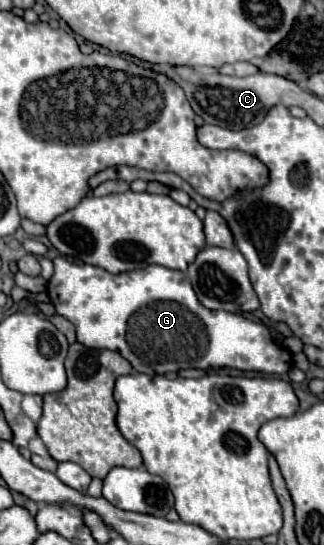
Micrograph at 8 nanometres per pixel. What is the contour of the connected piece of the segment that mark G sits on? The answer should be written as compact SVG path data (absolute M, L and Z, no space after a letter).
M56 257L54 259L54 275L48 281L48 295L56 307L56 313L66 317L70 323L74 323L76 327L76 335L78 335L78 343L90 347L90 349L110 349L110 351L118 351L126 361L130 361L130 365L138 371L138 373L148 373L148 375L164 375L170 371L180 371L180 369L220 369L220 367L228 367L228 369L238 369L238 371L256 371L256 373L266 373L266 375L284 375L288 373L288 369L292 367L290 355L280 349L272 337L270 331L256 323L250 321L242 315L236 313L228 313L228 311L210 311L206 307L202 307L202 303L198 303L198 297L194 295L194 289L190 287L190 281L186 279L186 275L182 271L174 271L162 265L150 265L144 269L134 269L128 273L120 273L120 275L112 275L100 267L92 267L92 265L76 265L76 263L68 263L64 257Z

